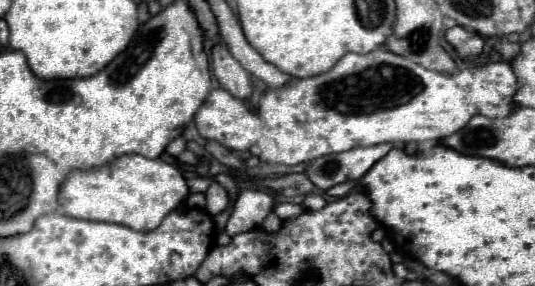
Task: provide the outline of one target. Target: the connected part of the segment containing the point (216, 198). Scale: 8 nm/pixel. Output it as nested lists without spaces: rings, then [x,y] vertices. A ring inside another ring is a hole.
[[[214,180],[214,182],[210,184],[210,188],[206,190],[206,210],[208,210],[208,214],[216,216],[216,214],[220,214],[228,204],[230,204],[228,192]]]

